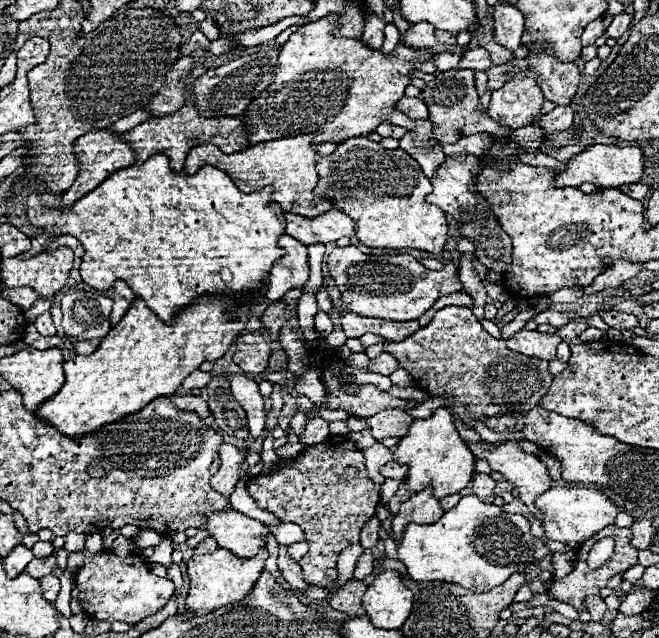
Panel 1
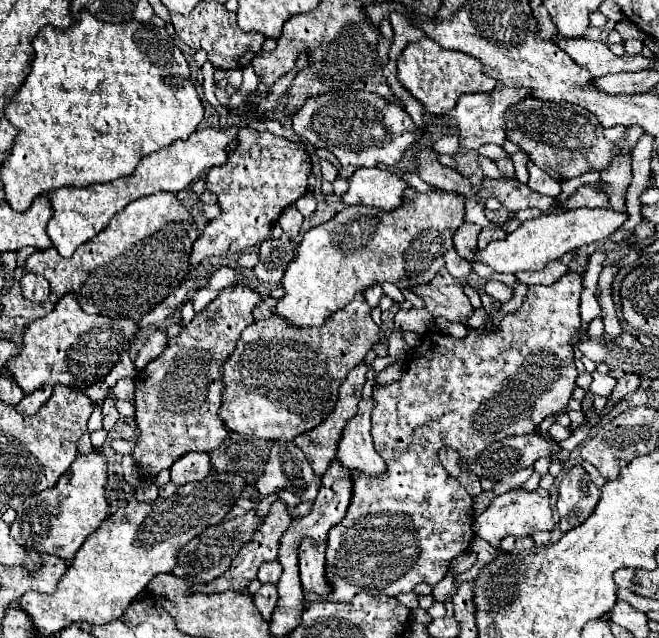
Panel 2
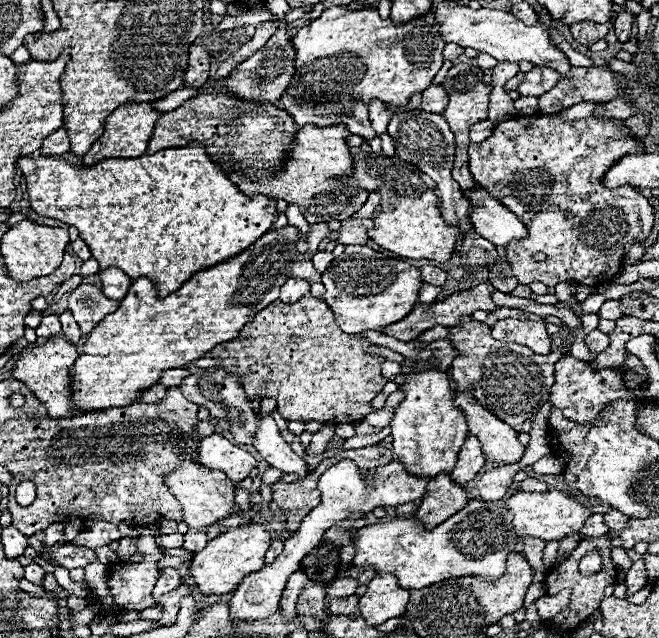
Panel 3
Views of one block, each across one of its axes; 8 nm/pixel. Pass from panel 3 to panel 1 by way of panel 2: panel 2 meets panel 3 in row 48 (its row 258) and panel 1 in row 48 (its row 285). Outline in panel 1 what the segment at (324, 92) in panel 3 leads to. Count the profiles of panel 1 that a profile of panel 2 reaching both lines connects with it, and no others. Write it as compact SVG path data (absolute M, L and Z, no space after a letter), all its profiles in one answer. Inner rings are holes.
M328 14L316 22L304 24L280 48L274 82L242 112L248 126L248 140L252 144L266 142L270 138L284 138L286 134L308 134L310 130L320 130L318 138L314 138L316 144L344 142L354 136L368 136L370 132L376 130L378 122L384 120L390 120L392 124L402 128L410 128L410 120L402 112L396 112L394 106L398 98L404 96L404 90L410 84L414 70L424 74L436 72L436 66L432 62L434 54L428 50L406 46L402 42L396 44L392 54L384 54L382 50L370 48L362 40L336 38L332 36L332 28L336 20L338 14Z

